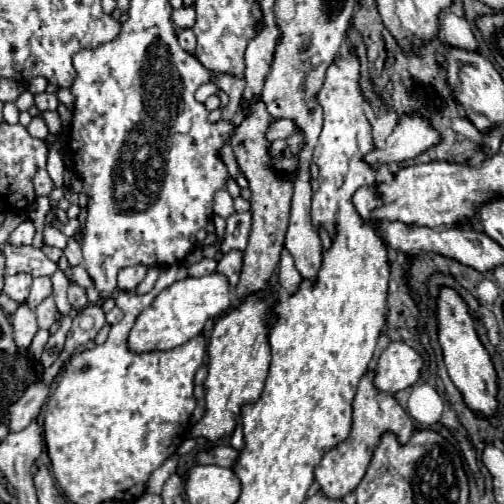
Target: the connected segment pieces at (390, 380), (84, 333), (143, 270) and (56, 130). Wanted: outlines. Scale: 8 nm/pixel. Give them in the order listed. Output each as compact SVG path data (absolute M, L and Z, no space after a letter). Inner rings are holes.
M391 342L377 358L377 364L373 368L373 384L381 392L395 394L417 382L421 366L423 358L411 346L405 342Z
M87 304L75 318L73 318L73 326L67 334L67 342L63 352L59 354L59 358L55 360L53 366L49 366L43 374L41 380L45 384L51 384L55 380L55 376L59 374L61 366L75 354L75 350L81 350L81 346L85 346L89 340L95 338L95 334L105 326L105 312L101 310L99 304Z
M129 266L129 268L123 268L119 272L119 278L117 278L117 286L119 290L125 290L125 292L135 292L137 284L145 278L149 266Z
M39 112L39 116L43 118L43 122L47 124L51 134L61 134L61 120L57 112Z

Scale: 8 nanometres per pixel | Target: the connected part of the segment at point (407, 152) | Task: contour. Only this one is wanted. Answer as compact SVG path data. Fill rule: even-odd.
M415 114L401 116L397 128L385 142L385 148L373 148L363 160L371 168L379 168L381 164L389 162L405 162L435 146L437 142L439 136L437 132L433 132L433 128L429 128L429 122L425 118L419 118Z

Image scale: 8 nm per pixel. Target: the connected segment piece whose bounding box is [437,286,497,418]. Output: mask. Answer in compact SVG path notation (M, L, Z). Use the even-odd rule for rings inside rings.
M449 286L439 288L437 324L439 324L439 328L437 328L439 344L443 350L445 366L449 370L449 378L461 390L467 406L473 412L477 412L479 416L485 416L485 418L493 416L497 410L497 400L495 400L495 396L497 396L497 374L495 374L495 368L491 364L491 356L483 348L483 344L481 344L481 340L473 328L473 320L469 316L467 304Z

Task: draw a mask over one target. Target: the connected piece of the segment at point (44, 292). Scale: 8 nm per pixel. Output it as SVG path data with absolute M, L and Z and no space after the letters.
M47 276L33 278L33 286L31 286L31 294L27 298L27 306L31 310L35 310L37 304L47 296L51 296L51 278L47 278Z

